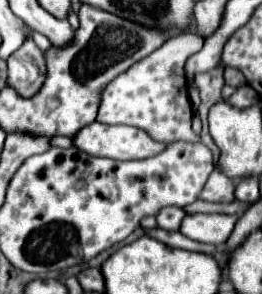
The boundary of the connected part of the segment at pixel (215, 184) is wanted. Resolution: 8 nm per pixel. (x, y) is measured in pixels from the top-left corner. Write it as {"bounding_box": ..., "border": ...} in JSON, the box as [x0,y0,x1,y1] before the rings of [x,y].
{"bounding_box":[199,167,235,203],"border":[[[217,167],[211,173],[203,191],[199,193],[199,199],[209,201],[209,203],[231,203],[235,199],[233,191],[235,191],[235,183],[229,177],[225,177]]]}

